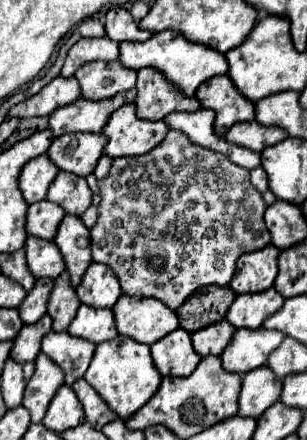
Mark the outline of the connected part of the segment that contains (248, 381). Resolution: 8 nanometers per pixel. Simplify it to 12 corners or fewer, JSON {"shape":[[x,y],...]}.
{"shape":[[268,368],[242,380],[240,416],[258,418],[278,402],[282,380]]}

